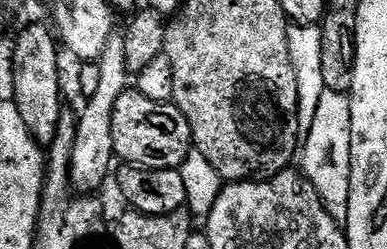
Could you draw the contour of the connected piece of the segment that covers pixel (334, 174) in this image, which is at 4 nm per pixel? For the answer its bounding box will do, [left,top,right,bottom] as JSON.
[301,90,353,224]

